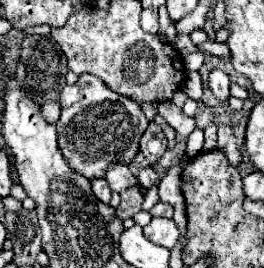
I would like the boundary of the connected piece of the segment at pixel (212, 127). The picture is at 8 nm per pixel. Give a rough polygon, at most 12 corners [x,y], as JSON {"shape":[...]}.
{"shape":[[217,124],[204,129],[203,150],[217,148]]}

